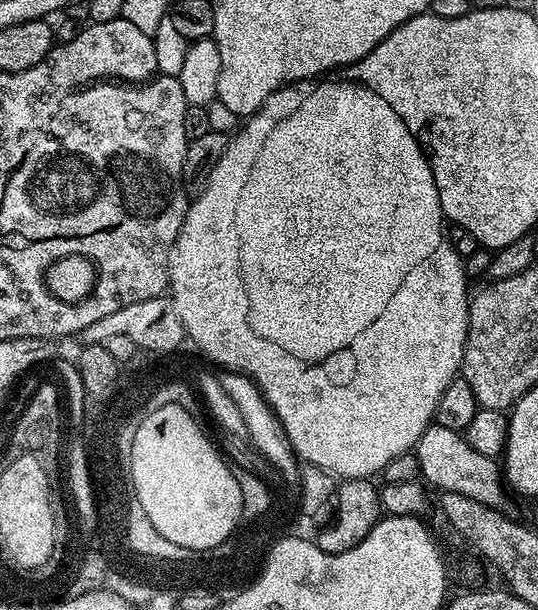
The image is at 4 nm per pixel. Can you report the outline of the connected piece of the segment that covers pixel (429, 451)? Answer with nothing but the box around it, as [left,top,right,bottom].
[415,421,507,509]

